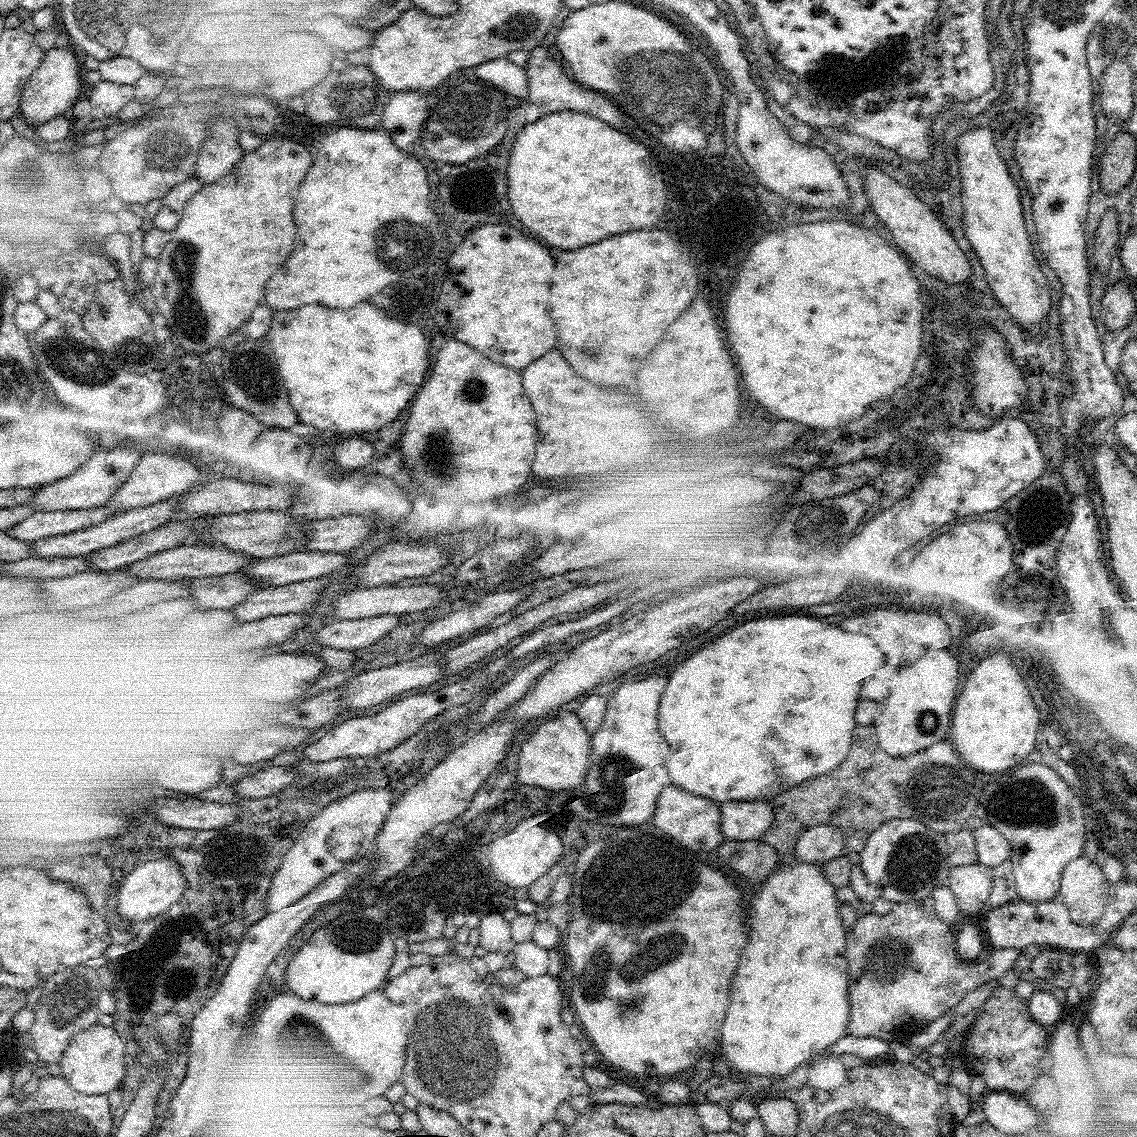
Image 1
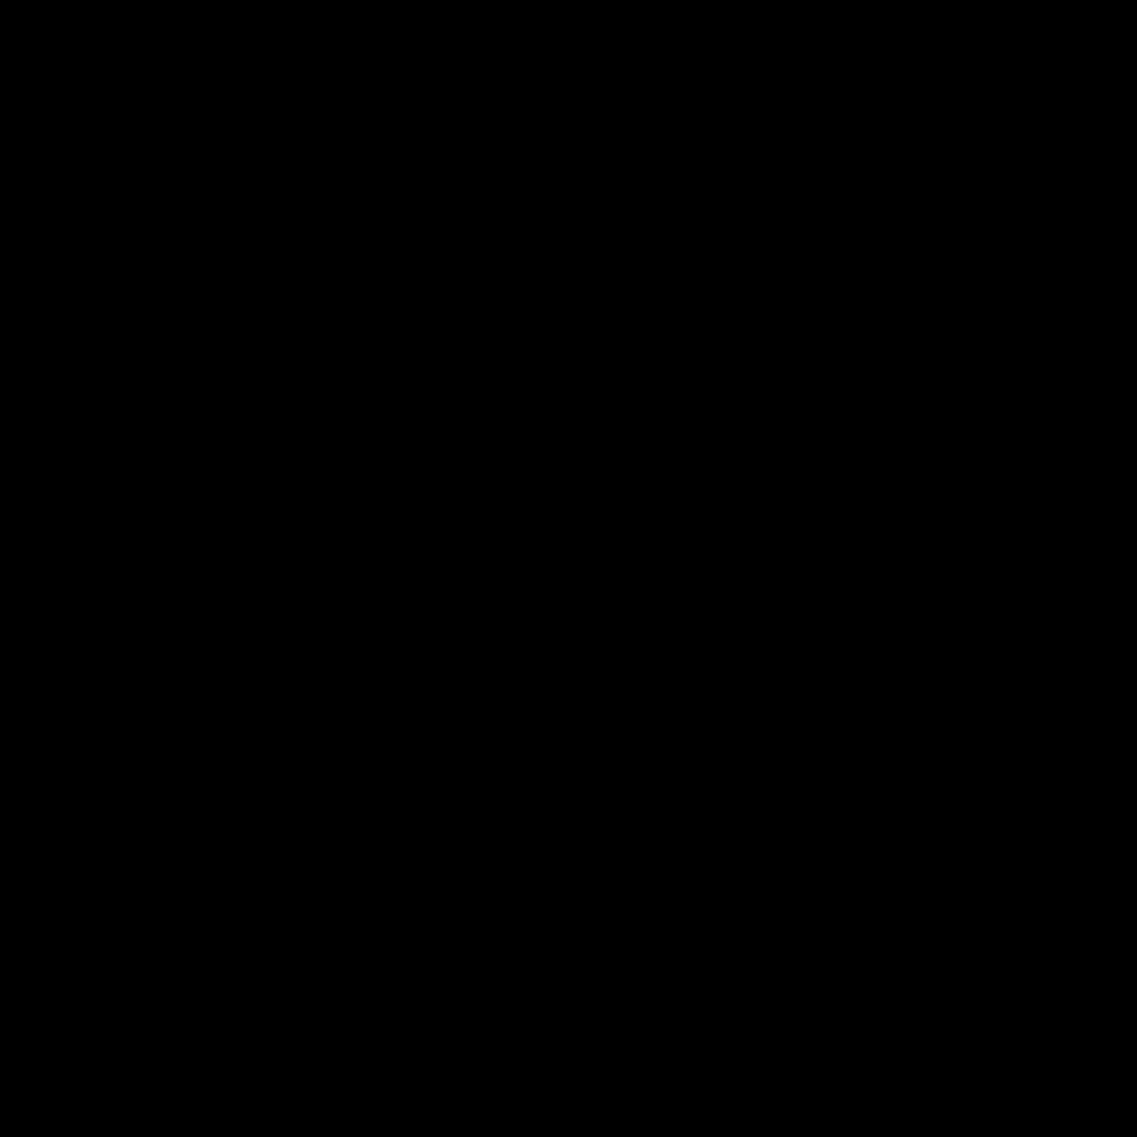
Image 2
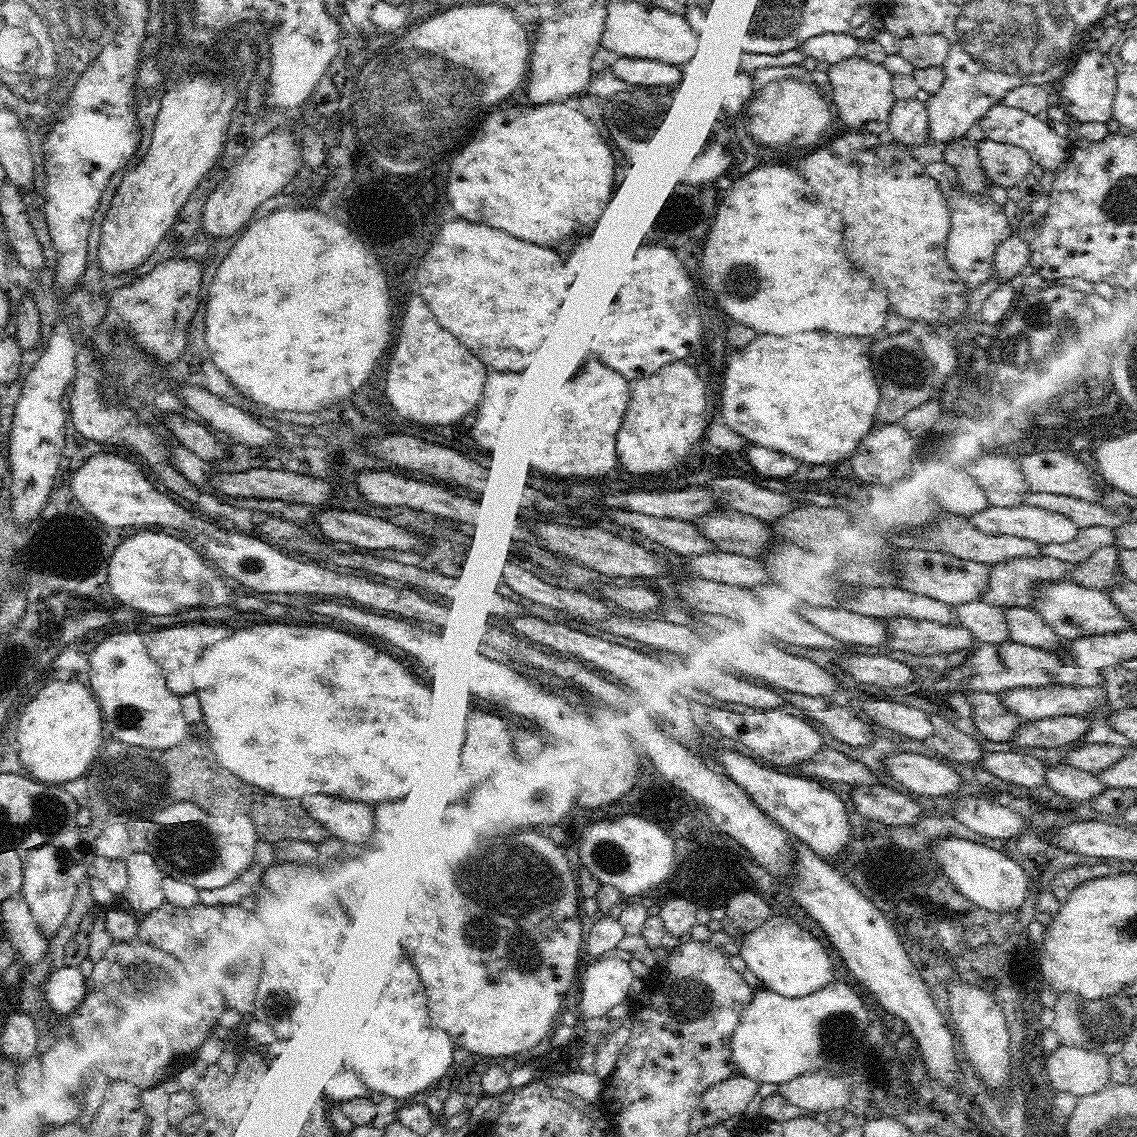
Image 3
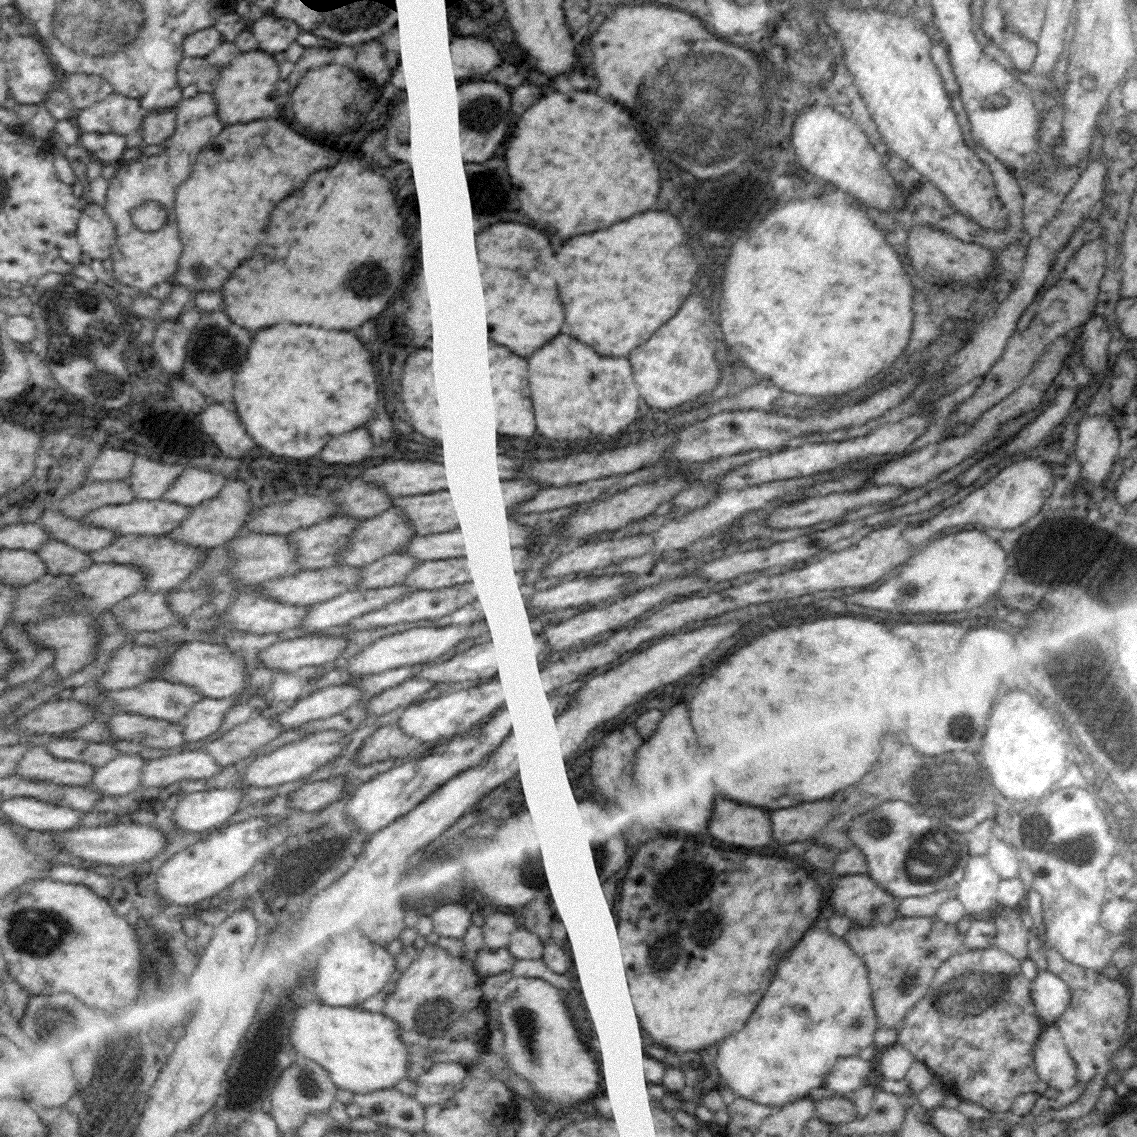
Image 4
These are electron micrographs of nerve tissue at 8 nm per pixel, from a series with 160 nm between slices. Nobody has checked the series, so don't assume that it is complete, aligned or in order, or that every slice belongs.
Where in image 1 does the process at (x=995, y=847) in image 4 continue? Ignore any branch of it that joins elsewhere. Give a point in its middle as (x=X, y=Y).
(x=992, y=849)

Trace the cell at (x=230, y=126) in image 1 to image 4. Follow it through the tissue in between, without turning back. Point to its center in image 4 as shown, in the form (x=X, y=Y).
(x=120, y=9)

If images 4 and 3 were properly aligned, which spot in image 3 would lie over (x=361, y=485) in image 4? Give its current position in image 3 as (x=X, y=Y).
(x=752, y=498)

